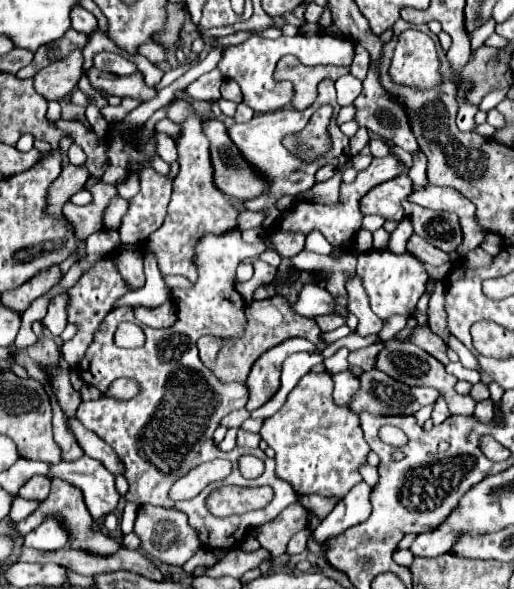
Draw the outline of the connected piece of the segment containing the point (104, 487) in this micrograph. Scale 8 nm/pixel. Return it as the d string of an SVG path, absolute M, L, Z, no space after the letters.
M83 456L75 462L59 462L51 466L47 478L55 478L55 476L67 480L69 484L77 486L83 492L85 504L91 516L97 520L113 512L119 502L113 476L109 474L109 470L105 470L105 466L101 466L101 462L89 456Z

